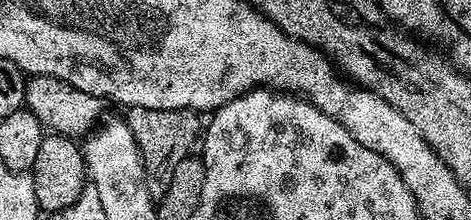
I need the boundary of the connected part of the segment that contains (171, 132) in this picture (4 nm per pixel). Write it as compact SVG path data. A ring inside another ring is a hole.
M130 108L125 113L126 125L132 130L132 138L136 138L140 158L144 166L144 178L148 182L148 194L154 201L159 201L172 183L172 173L177 164L191 155L190 148L199 143L204 124L199 113L193 108L177 108L176 110L148 110L147 108Z

